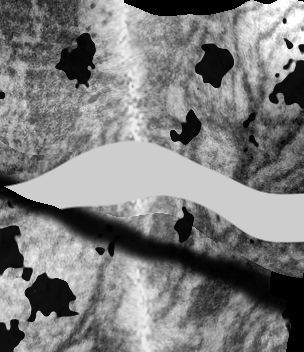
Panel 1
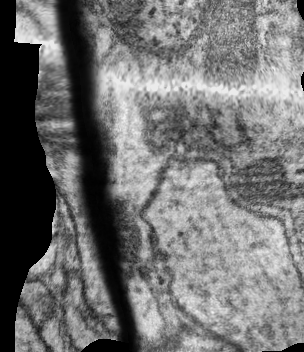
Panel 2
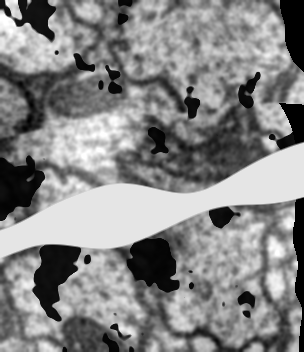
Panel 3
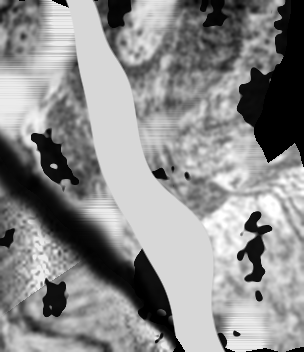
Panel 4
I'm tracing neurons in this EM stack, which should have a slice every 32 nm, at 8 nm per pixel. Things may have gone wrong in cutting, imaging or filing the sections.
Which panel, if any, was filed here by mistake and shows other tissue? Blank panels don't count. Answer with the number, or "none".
3

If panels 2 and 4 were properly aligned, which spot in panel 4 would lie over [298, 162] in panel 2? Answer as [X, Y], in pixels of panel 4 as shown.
[225, 179]

